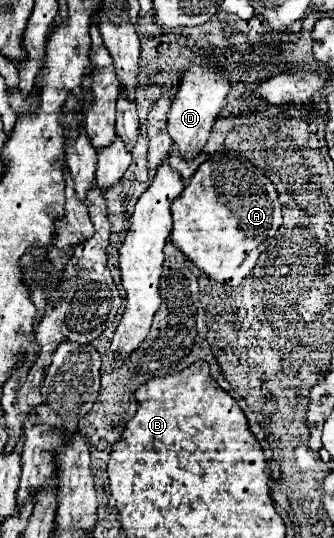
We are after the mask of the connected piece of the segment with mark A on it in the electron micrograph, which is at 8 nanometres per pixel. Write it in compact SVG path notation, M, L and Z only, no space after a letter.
M224 150L212 154L210 160L200 164L196 174L190 178L190 184L172 202L172 218L172 244L180 248L212 280L238 286L256 266L266 240L272 238L274 232L282 226L282 204L274 184L254 164L250 164L238 152Z

